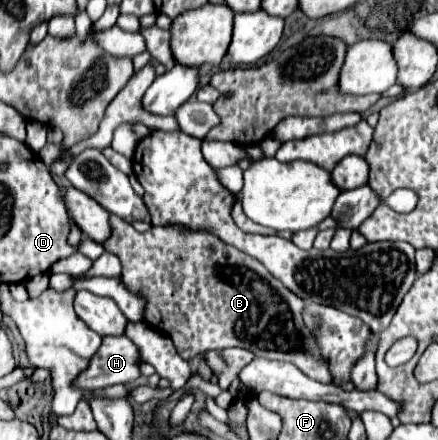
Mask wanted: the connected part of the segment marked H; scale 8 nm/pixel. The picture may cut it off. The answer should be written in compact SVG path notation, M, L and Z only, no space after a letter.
M102 336L102 344L90 358L88 368L74 378L72 386L78 390L98 390L134 382L140 376L138 360L138 348L126 336Z

